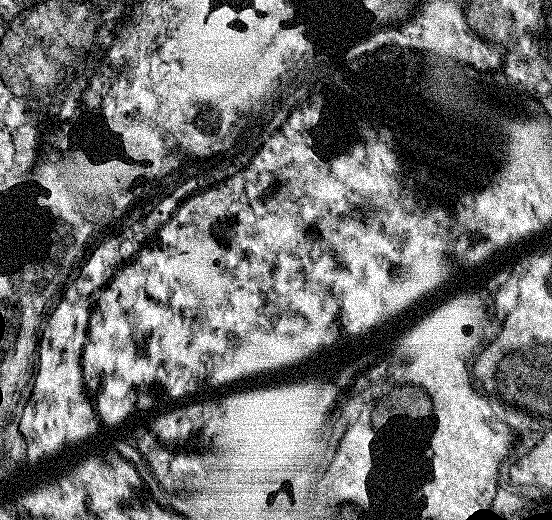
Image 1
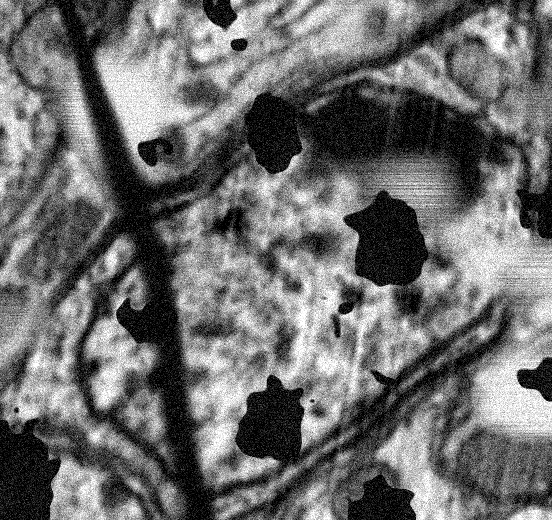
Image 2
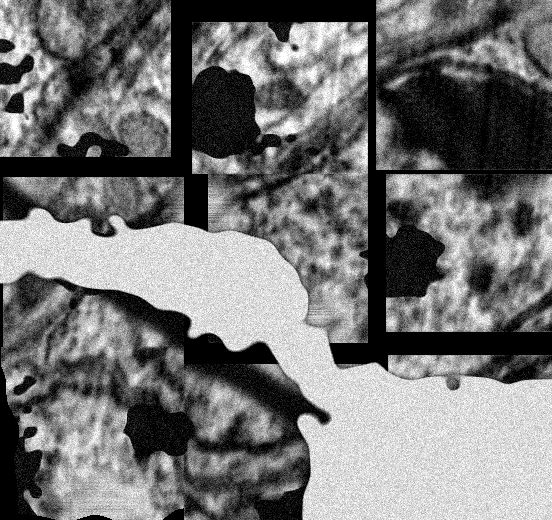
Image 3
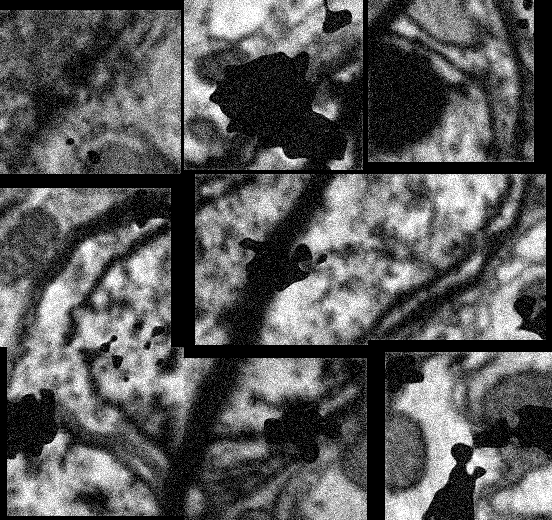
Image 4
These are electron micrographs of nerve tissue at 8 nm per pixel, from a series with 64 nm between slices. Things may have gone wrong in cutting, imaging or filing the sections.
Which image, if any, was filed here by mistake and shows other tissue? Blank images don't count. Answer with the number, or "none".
none

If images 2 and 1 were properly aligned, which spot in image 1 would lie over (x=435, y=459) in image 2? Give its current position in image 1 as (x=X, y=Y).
(x=472, y=376)

